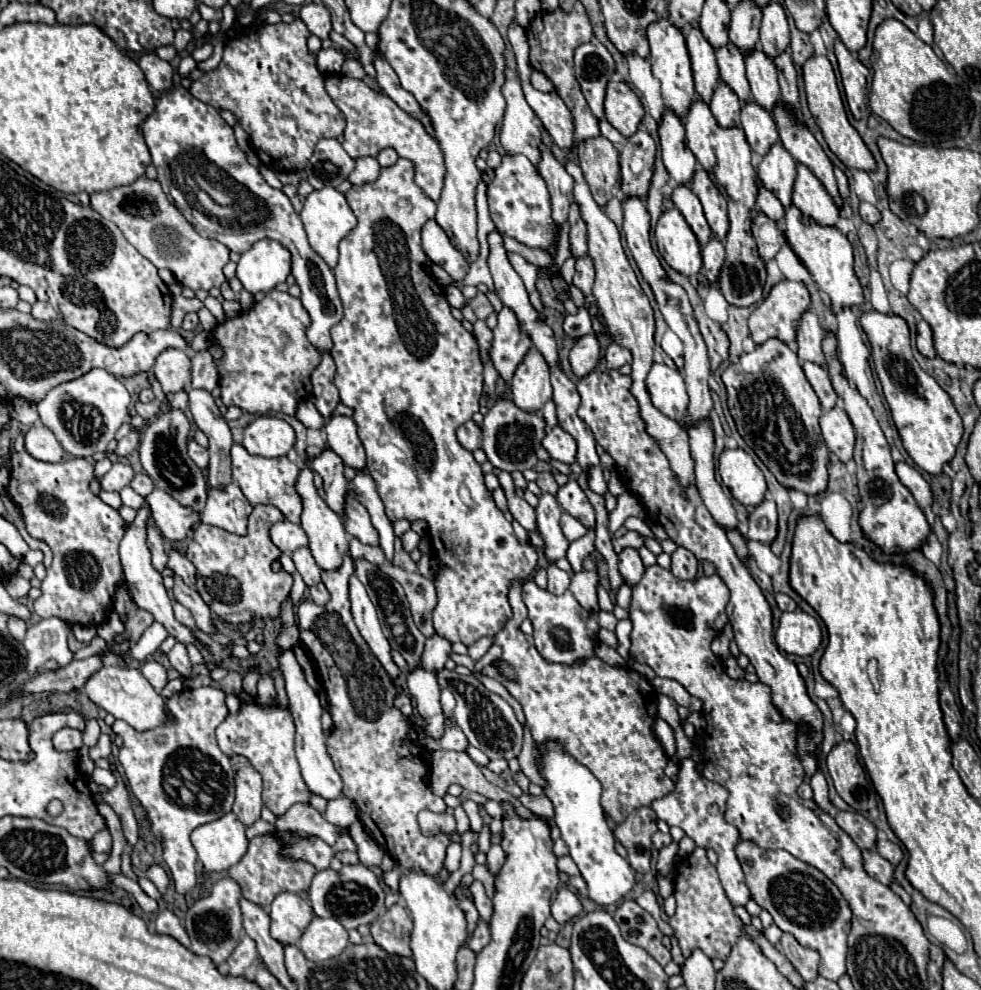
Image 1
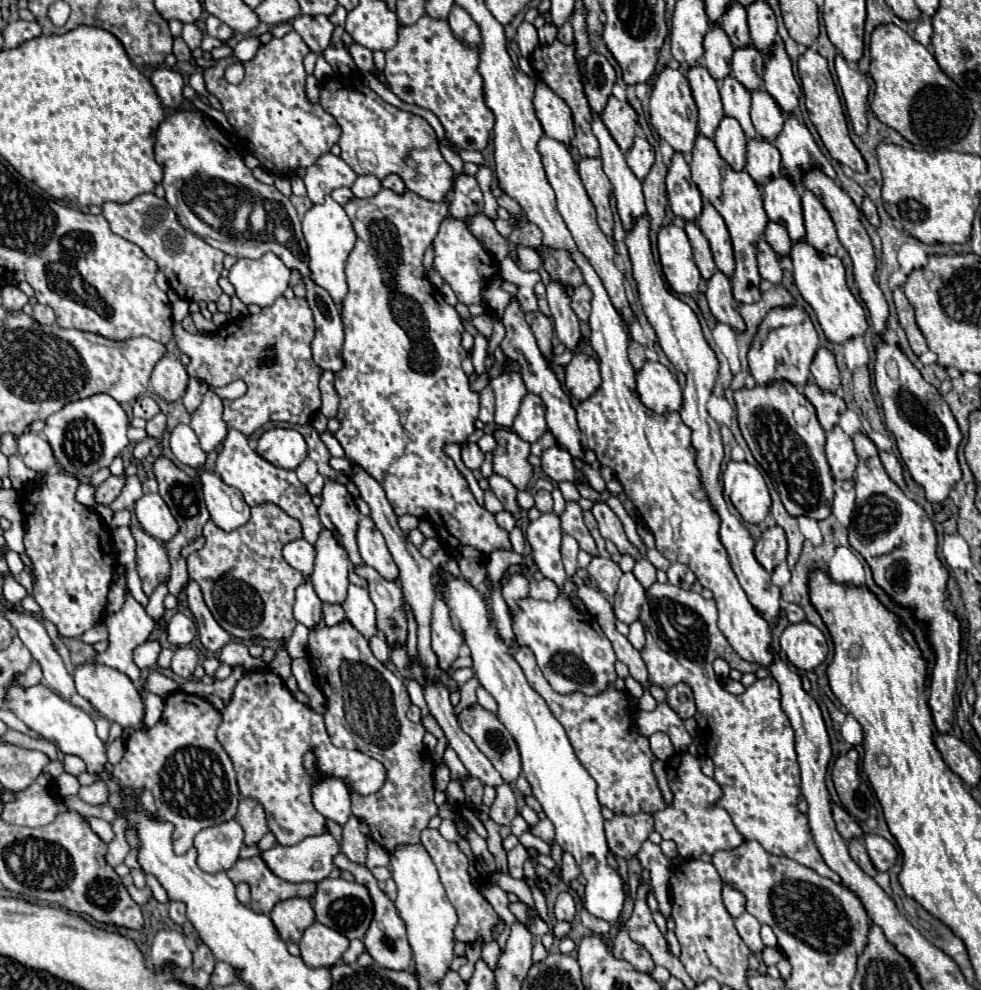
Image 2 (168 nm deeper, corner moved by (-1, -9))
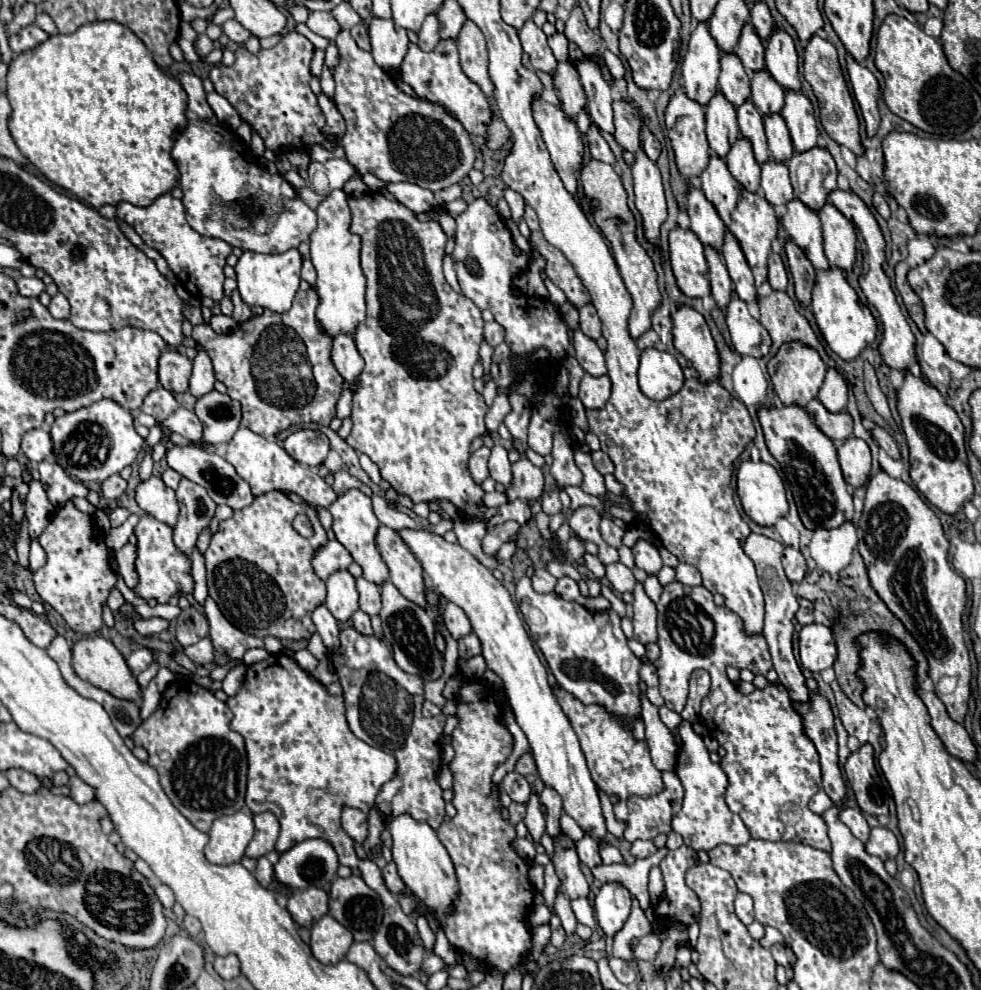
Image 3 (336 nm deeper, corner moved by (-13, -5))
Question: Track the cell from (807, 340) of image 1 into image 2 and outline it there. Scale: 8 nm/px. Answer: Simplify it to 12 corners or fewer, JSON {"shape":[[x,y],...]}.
{"shape":[[819,348],[811,376],[821,390],[841,386],[835,358]]}

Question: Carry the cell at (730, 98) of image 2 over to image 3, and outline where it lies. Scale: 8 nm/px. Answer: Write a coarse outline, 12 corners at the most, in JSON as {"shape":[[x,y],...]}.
{"shape":[[747,98],[737,108],[741,136],[751,140],[755,160],[769,158],[763,116]]}

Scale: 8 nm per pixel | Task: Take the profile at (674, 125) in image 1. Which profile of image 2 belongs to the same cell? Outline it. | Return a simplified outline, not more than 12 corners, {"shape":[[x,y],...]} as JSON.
{"shape":[[683,154],[667,172],[667,196],[677,218],[695,222],[703,200]]}

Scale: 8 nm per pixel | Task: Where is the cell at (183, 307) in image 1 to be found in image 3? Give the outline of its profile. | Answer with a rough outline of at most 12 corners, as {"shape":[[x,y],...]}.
{"shape":[[211,316],[215,332],[229,332],[237,326],[231,316]]}

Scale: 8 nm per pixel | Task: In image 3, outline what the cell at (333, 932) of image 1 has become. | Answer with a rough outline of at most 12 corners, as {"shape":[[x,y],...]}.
{"shape":[[325,914],[311,928],[311,952],[337,964],[353,944],[351,932]]}

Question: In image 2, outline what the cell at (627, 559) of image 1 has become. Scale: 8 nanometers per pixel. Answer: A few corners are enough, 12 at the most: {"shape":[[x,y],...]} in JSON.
{"shape":[[621,576],[615,616],[625,624],[639,618],[646,591],[637,578]]}

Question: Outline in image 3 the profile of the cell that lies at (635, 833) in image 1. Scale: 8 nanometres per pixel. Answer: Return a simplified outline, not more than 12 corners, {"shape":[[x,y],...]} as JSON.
{"shape":[[663,772],[665,790],[615,804],[625,840],[653,840],[659,820],[681,808],[683,786]]}

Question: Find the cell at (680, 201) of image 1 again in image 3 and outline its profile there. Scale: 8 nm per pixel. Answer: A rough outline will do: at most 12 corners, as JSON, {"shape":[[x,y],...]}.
{"shape":[[707,246],[711,296],[727,306],[733,296],[723,256]]}

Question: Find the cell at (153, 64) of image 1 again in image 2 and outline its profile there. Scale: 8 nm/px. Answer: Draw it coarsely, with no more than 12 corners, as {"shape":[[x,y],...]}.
{"shape":[[171,68],[151,76],[165,108],[183,104],[183,76]]}

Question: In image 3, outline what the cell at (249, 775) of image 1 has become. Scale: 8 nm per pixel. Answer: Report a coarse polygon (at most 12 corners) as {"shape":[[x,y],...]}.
{"shape":[[273,812],[255,814],[255,836],[245,856],[257,860],[275,848],[279,822]]}

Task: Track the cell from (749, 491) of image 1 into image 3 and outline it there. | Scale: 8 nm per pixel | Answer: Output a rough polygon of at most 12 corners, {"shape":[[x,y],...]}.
{"shape":[[741,462],[745,514],[773,526],[789,510],[781,476],[765,462]]}

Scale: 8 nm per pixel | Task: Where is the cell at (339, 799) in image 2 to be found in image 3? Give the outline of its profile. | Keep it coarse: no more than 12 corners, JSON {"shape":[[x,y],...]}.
{"shape":[[343,806],[341,826],[357,842],[367,836],[367,814]]}

